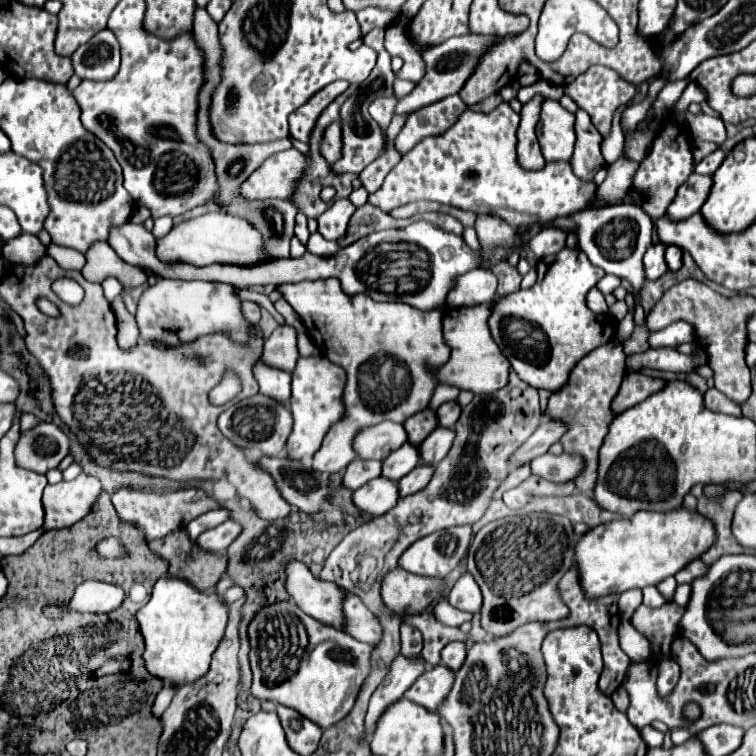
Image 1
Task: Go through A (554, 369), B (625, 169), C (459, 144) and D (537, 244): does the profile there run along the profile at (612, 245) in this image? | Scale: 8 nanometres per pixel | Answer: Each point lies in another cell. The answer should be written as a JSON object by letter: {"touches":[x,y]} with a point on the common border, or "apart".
{"A":{"touches":[591,261]},"B":{"touches":[607,205]},"C":{"touches":[566,215]},"D":{"touches":[558,227]}}

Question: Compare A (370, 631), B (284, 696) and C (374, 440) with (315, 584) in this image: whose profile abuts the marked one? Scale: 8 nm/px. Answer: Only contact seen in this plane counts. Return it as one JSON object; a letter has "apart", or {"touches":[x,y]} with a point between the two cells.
{"A":{"touches":[342,609]},"B":{"touches":[313,617]},"C":"apart"}

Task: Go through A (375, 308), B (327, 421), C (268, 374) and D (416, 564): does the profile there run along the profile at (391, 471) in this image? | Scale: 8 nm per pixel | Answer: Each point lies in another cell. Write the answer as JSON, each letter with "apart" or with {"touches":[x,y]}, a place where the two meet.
{"A":"apart","B":"apart","C":"apart","D":"apart"}

